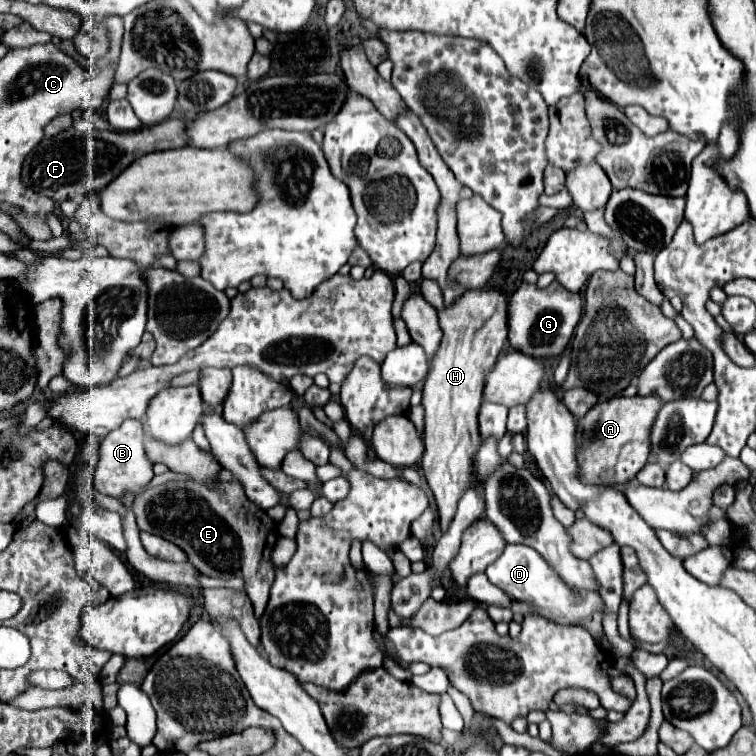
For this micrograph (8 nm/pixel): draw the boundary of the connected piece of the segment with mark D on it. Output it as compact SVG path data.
M507 544L505 552L501 554L501 558L495 564L487 566L485 574L491 580L491 584L499 586L511 598L529 604L539 616L543 616L543 618L547 618L551 622L557 622L561 626L575 626L575 624L583 622L585 618L589 618L595 612L605 614L605 602L597 592L591 592L583 600L577 600L575 592L571 590L571 586L567 586L551 570L551 566L547 566L543 562L543 558L539 558L537 552L533 548L529 548L529 546Z

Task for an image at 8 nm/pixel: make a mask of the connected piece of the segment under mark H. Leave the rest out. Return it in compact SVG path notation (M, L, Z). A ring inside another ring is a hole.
M491 288L469 290L455 306L439 312L439 326L443 330L443 342L423 388L425 454L421 462L439 508L441 530L445 532L457 510L459 498L467 486L471 486L471 464L481 444L477 424L485 378L507 342L507 300L501 292Z

